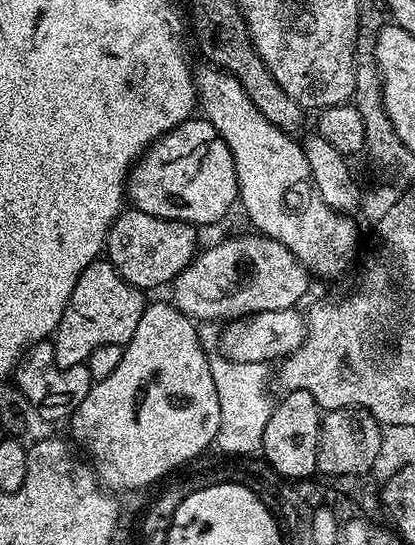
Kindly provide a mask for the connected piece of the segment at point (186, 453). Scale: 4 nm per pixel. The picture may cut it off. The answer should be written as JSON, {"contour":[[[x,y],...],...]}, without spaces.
{"contour":[[[148,303],[133,338],[124,347],[121,362],[117,362],[117,370],[113,370],[109,378],[94,381],[89,394],[85,394],[85,402],[71,413],[70,439],[87,451],[86,459],[104,489],[120,494],[143,488],[182,464],[183,467],[190,465],[192,460],[208,451],[207,447],[216,443],[215,435],[221,423],[220,405],[210,369],[211,360],[195,328],[198,328],[196,321],[177,310],[174,304]]]}

